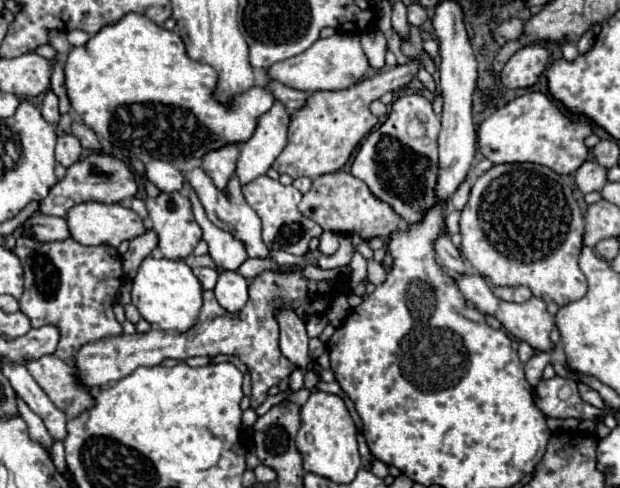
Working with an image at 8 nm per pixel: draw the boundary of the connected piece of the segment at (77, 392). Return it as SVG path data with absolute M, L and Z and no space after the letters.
M45 355L41 359L27 361L25 367L61 411L75 417L79 415L79 411L91 407L93 403L91 393L79 387L75 367L69 365L67 361L61 361L53 355Z

